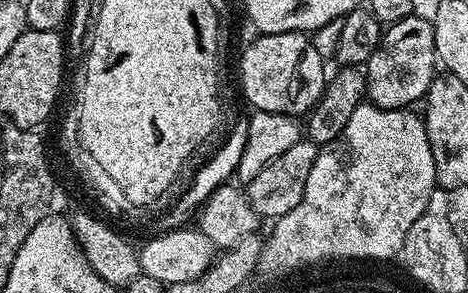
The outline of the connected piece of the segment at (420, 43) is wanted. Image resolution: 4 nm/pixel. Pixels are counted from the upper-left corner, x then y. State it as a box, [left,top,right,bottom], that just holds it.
[366,16,438,109]

